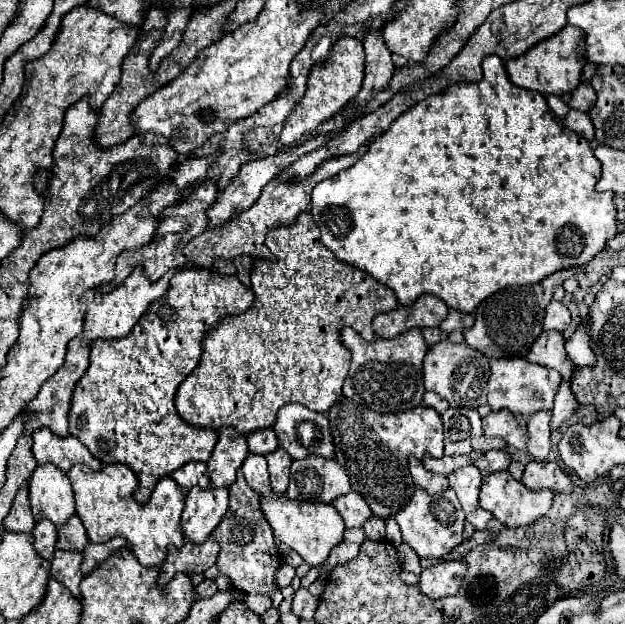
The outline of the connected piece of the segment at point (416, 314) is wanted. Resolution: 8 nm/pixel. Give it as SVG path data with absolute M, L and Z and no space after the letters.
M433 294L419 296L411 306L397 306L391 312L379 314L373 320L375 334L381 338L393 338L399 332L405 332L413 326L425 328L425 326L439 326L441 320L445 320L449 308L445 302L441 302Z

